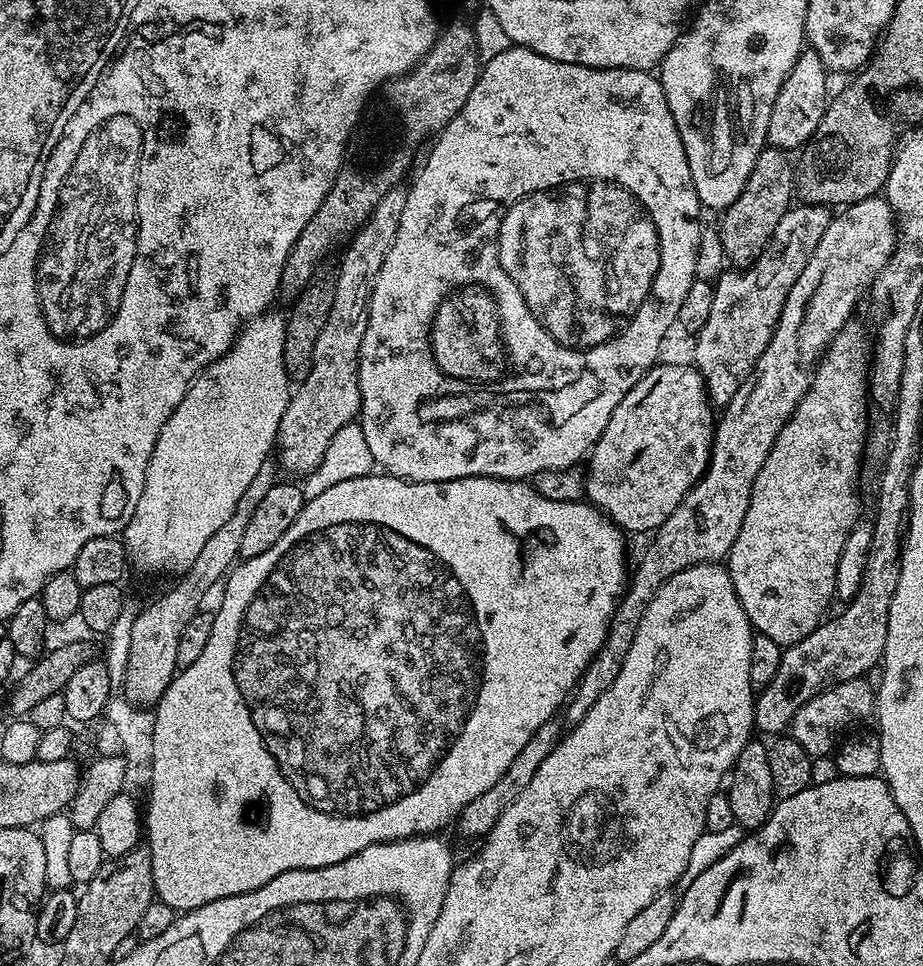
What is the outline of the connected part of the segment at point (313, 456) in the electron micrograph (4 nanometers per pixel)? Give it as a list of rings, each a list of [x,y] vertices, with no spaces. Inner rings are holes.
[[[393,186],[368,215],[368,221],[352,233],[343,249],[345,252],[340,260],[340,273],[334,276],[334,304],[314,345],[313,368],[305,380],[299,381],[297,388],[300,389],[291,393],[286,414],[282,414],[282,422],[278,426],[276,448],[278,464],[283,471],[284,468],[288,472],[300,472],[299,474],[314,471],[318,462],[322,462],[322,454],[326,454],[326,446],[330,446],[330,438],[334,438],[334,434],[338,434],[342,426],[353,423],[360,415],[360,347],[368,325],[368,307],[378,270],[382,270],[382,262],[386,262],[386,254],[390,254],[390,246],[394,246],[394,234],[398,230],[398,222],[402,222],[402,210],[406,207],[407,197],[407,187]]]

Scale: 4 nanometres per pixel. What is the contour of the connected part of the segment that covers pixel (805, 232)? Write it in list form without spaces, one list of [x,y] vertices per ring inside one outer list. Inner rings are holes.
[[[797,203],[782,215],[781,221],[772,234],[772,239],[752,264],[743,270],[725,270],[715,281],[712,289],[714,303],[710,305],[710,318],[706,318],[706,326],[702,326],[702,330],[695,333],[696,345],[692,348],[693,361],[691,360],[704,380],[708,402],[713,409],[727,408],[730,398],[738,394],[738,386],[742,386],[745,378],[752,373],[752,367],[758,362],[758,358],[766,350],[774,334],[790,286],[798,282],[798,274],[802,274],[806,262],[810,262],[810,254],[814,254],[818,242],[822,242],[822,234],[826,234],[826,226],[831,222],[832,217],[833,213],[825,205]]]

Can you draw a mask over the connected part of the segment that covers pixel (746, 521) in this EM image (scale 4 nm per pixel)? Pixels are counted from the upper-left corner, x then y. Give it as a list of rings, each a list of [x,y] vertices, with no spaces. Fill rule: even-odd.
[[[849,322],[844,325],[844,329],[833,338],[832,343],[828,345],[828,349],[825,350],[824,355],[820,357],[820,360],[816,364],[816,371],[812,374],[812,381],[810,386],[806,390],[806,394],[802,398],[802,402],[798,402],[798,406],[794,410],[794,414],[784,423],[782,430],[778,434],[778,438],[774,442],[774,446],[768,451],[768,457],[766,462],[762,462],[762,470],[758,470],[758,478],[754,478],[754,490],[750,494],[750,506],[746,510],[746,518],[742,518],[742,530],[738,530],[738,538],[734,538],[734,546],[728,552],[726,557],[726,567],[729,572],[729,576],[732,579],[734,590],[737,591],[738,601],[742,604],[742,608],[746,612],[749,622],[752,624],[753,629],[759,635],[770,638],[775,644],[781,646],[787,646],[794,642],[802,642],[802,638],[806,638],[806,634],[810,634],[814,631],[818,625],[822,623],[822,617],[824,611],[828,608],[828,603],[833,603],[836,595],[836,571],[838,570],[838,558],[842,554],[842,546],[846,546],[846,538],[852,533],[852,528],[861,519],[860,516],[860,496],[856,493],[856,487],[860,484],[860,460],[862,464],[862,457],[866,452],[866,435],[864,436],[864,419],[868,416],[868,408],[870,409],[870,393],[868,391],[868,373],[870,371],[870,340],[864,337],[862,329],[856,325],[856,322]]]

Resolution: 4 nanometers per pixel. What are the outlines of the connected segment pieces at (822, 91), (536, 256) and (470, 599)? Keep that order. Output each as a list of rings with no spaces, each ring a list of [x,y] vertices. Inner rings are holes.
[[[810,50],[801,52],[799,58],[794,62],[794,66],[786,74],[786,78],[778,90],[778,98],[774,98],[774,106],[770,110],[767,143],[771,147],[800,150],[811,141],[812,135],[818,130],[826,107],[827,76],[828,72],[818,58],[818,54],[814,54]]]
[[[571,176],[571,178],[560,179],[560,184],[543,184],[537,186],[533,192],[519,192],[514,194],[512,204],[496,216],[496,232],[492,238],[492,249],[496,259],[496,268],[512,280],[512,288],[520,292],[520,304],[528,307],[528,316],[536,320],[536,328],[544,331],[544,336],[552,339],[564,352],[573,354],[587,354],[596,352],[596,348],[609,348],[609,345],[616,344],[619,336],[624,336],[627,328],[632,328],[636,316],[640,316],[640,308],[648,304],[652,296],[652,288],[656,288],[656,276],[660,272],[660,264],[664,264],[664,240],[656,225],[656,216],[650,214],[648,204],[640,200],[637,192],[626,190],[623,182],[610,182],[610,177],[602,176]]]
[[[373,474],[373,475],[371,475],[371,476],[363,476],[363,477],[362,477],[362,478],[354,478],[354,479],[353,479],[353,480],[351,480],[351,481],[350,481],[350,482],[338,482],[338,486],[330,486],[330,490],[326,490],[326,494],[318,494],[318,498],[314,498],[314,499],[313,499],[313,500],[309,500],[309,501],[307,501],[307,503],[305,503],[305,506],[304,506],[304,508],[303,508],[303,509],[302,509],[302,511],[301,511],[301,512],[300,512],[300,513],[299,513],[299,514],[298,514],[298,518],[294,518],[294,526],[290,526],[290,530],[286,530],[286,534],[282,534],[282,538],[278,538],[278,542],[274,542],[274,546],[270,546],[270,550],[266,550],[266,554],[258,554],[258,555],[257,555],[257,556],[255,556],[255,557],[254,557],[254,558],[250,558],[250,559],[249,559],[249,560],[245,560],[245,559],[241,559],[241,560],[240,560],[240,561],[239,561],[239,563],[237,563],[237,564],[236,564],[236,565],[235,565],[235,567],[233,567],[233,568],[232,568],[232,569],[231,569],[231,571],[229,571],[229,572],[228,572],[228,573],[227,573],[227,576],[226,576],[226,583],[225,583],[225,584],[224,584],[224,585],[223,585],[223,588],[224,588],[224,587],[225,587],[225,588],[224,588],[224,597],[222,597],[222,598],[221,598],[221,600],[220,600],[220,609],[218,609],[218,610],[217,610],[217,609],[215,609],[215,612],[214,612],[214,615],[213,615],[213,617],[212,617],[212,629],[211,629],[211,630],[210,630],[210,642],[206,642],[206,650],[202,650],[202,654],[201,654],[201,656],[199,656],[199,657],[198,657],[198,658],[197,658],[197,659],[196,659],[196,661],[194,661],[194,663],[192,663],[192,664],[191,664],[191,665],[190,665],[190,666],[189,666],[189,667],[188,667],[188,668],[180,668],[180,669],[179,669],[179,671],[177,671],[177,672],[176,672],[176,674],[175,674],[175,676],[174,676],[174,677],[173,677],[173,679],[172,679],[172,681],[171,681],[171,682],[170,682],[170,684],[169,684],[169,685],[168,685],[168,686],[166,686],[166,690],[165,690],[165,693],[164,693],[164,694],[162,694],[162,696],[161,696],[161,698],[160,698],[160,700],[159,700],[159,701],[157,701],[157,703],[156,703],[156,704],[155,704],[155,705],[154,705],[154,715],[153,715],[153,717],[152,717],[152,721],[153,721],[153,722],[154,722],[154,754],[153,754],[153,755],[152,755],[152,762],[151,762],[151,765],[150,765],[150,773],[151,773],[151,772],[152,772],[152,793],[150,793],[150,794],[149,794],[149,796],[148,796],[148,810],[147,810],[147,806],[146,806],[146,841],[147,841],[147,844],[148,844],[148,846],[149,846],[149,848],[150,848],[150,854],[151,854],[151,855],[152,855],[152,860],[153,860],[153,886],[154,886],[154,888],[155,888],[155,899],[156,899],[156,900],[157,900],[157,901],[159,901],[159,903],[161,903],[161,904],[165,904],[165,905],[166,905],[166,906],[170,906],[170,907],[171,907],[171,908],[175,908],[175,909],[176,909],[176,911],[177,911],[177,913],[180,913],[180,914],[183,914],[183,913],[185,913],[185,912],[188,912],[188,911],[189,911],[189,910],[191,910],[191,909],[192,909],[192,908],[197,908],[197,907],[198,907],[198,906],[206,906],[206,902],[214,902],[214,901],[215,901],[215,900],[217,900],[217,899],[218,899],[218,898],[226,898],[226,897],[227,897],[227,896],[237,896],[237,895],[238,895],[238,894],[242,894],[242,893],[243,893],[243,892],[253,892],[253,891],[254,891],[254,890],[255,890],[255,888],[261,888],[261,887],[262,887],[262,885],[264,885],[264,884],[265,884],[265,883],[266,883],[266,882],[270,882],[270,881],[271,881],[271,880],[273,880],[273,878],[275,878],[275,876],[277,876],[277,875],[278,875],[278,874],[282,874],[282,873],[283,873],[283,872],[289,872],[289,871],[290,871],[290,870],[298,870],[298,869],[299,869],[299,868],[325,868],[325,867],[326,867],[326,866],[334,866],[334,865],[335,865],[335,864],[337,864],[337,863],[338,863],[338,862],[342,862],[342,861],[343,861],[343,860],[345,860],[345,859],[346,859],[346,858],[350,858],[350,857],[351,857],[351,856],[353,856],[353,855],[354,855],[354,854],[358,854],[358,853],[359,853],[359,852],[361,852],[361,851],[362,851],[362,850],[366,850],[366,846],[374,846],[374,845],[375,845],[375,844],[386,844],[386,843],[388,843],[388,841],[390,841],[390,840],[407,840],[407,839],[409,839],[409,838],[411,838],[411,837],[413,837],[413,836],[427,836],[427,835],[429,835],[429,834],[436,834],[436,833],[439,833],[439,832],[440,832],[440,831],[441,831],[441,830],[440,830],[440,829],[439,829],[439,828],[444,828],[444,827],[446,827],[446,826],[447,826],[447,824],[448,824],[448,823],[450,823],[450,822],[451,822],[451,820],[452,820],[452,823],[453,823],[453,821],[455,821],[455,820],[456,820],[456,819],[457,819],[457,817],[459,817],[459,815],[460,815],[460,811],[461,811],[461,810],[462,810],[462,809],[464,809],[464,807],[465,807],[465,806],[467,806],[467,805],[468,805],[468,804],[469,804],[469,803],[470,803],[470,802],[474,802],[474,798],[478,798],[478,794],[482,794],[482,793],[484,793],[484,791],[485,791],[485,790],[490,790],[490,786],[494,786],[494,782],[498,782],[498,778],[502,778],[502,774],[506,774],[506,766],[510,766],[510,762],[514,762],[514,757],[516,757],[516,756],[517,756],[517,755],[518,755],[518,750],[522,750],[522,746],[526,746],[526,742],[530,742],[530,738],[531,738],[531,737],[532,737],[532,735],[534,735],[534,734],[535,734],[535,732],[537,732],[537,731],[538,731],[538,730],[539,730],[539,728],[540,728],[540,727],[541,727],[541,726],[542,726],[542,725],[543,725],[543,724],[545,724],[545,723],[546,723],[546,722],[547,722],[547,720],[550,720],[550,719],[553,719],[553,717],[555,717],[555,716],[556,716],[556,715],[557,715],[557,714],[556,714],[556,713],[555,713],[555,712],[556,712],[556,711],[558,711],[558,713],[559,713],[559,712],[560,712],[560,711],[561,711],[561,708],[562,708],[562,705],[563,705],[563,704],[564,704],[564,703],[565,703],[565,701],[567,701],[567,700],[568,700],[568,699],[569,699],[569,696],[570,696],[570,693],[571,693],[571,692],[572,692],[572,691],[573,691],[573,689],[575,689],[575,687],[576,687],[576,685],[577,685],[577,684],[578,684],[578,683],[579,683],[579,681],[580,681],[580,678],[581,678],[581,676],[582,676],[582,675],[583,675],[583,673],[584,673],[584,672],[585,672],[585,671],[586,671],[586,669],[587,669],[587,667],[588,667],[588,666],[590,666],[590,662],[591,662],[591,661],[592,661],[592,659],[593,659],[593,658],[594,658],[594,654],[595,654],[595,653],[596,653],[596,651],[598,651],[598,650],[599,650],[599,649],[600,649],[600,647],[601,647],[601,646],[602,646],[602,642],[603,642],[603,641],[604,641],[604,639],[605,639],[605,638],[606,638],[606,636],[607,636],[607,634],[608,634],[608,624],[609,624],[609,623],[611,623],[611,621],[612,621],[612,615],[613,615],[613,614],[614,614],[614,610],[615,610],[615,609],[616,609],[616,601],[617,601],[617,600],[619,600],[619,599],[620,599],[620,596],[621,596],[621,595],[622,595],[622,594],[623,594],[623,593],[624,593],[624,589],[625,589],[625,587],[626,587],[626,581],[627,581],[627,579],[628,579],[628,577],[629,577],[629,575],[630,575],[630,568],[629,568],[629,565],[627,565],[627,566],[626,566],[626,565],[624,565],[624,539],[626,539],[626,536],[625,536],[625,533],[624,533],[624,532],[623,532],[623,531],[621,531],[621,529],[619,529],[619,528],[617,528],[617,527],[616,527],[616,525],[615,525],[615,524],[613,524],[613,523],[612,523],[612,521],[611,521],[611,520],[609,520],[609,519],[608,519],[608,517],[607,517],[607,516],[605,516],[605,515],[604,515],[604,513],[603,513],[603,512],[601,512],[601,511],[600,511],[600,509],[599,509],[599,508],[593,508],[593,507],[592,507],[592,505],[591,505],[591,504],[589,504],[589,503],[587,503],[587,502],[581,502],[581,501],[580,501],[580,500],[576,500],[576,501],[566,501],[566,502],[556,502],[556,501],[551,501],[551,500],[550,500],[550,499],[548,499],[548,498],[544,498],[544,497],[543,497],[543,496],[542,496],[542,495],[541,495],[541,494],[539,494],[539,493],[538,493],[538,492],[536,492],[536,491],[535,491],[535,489],[533,489],[533,488],[532,488],[532,486],[531,486],[531,483],[528,483],[528,482],[525,482],[525,481],[523,481],[523,480],[499,480],[499,479],[498,479],[498,478],[490,478],[490,477],[489,477],[489,476],[471,476],[471,477],[470,477],[470,478],[458,478],[458,479],[457,479],[457,480],[435,480],[435,481],[434,481],[434,482],[418,482],[418,483],[417,483],[417,484],[413,484],[413,483],[412,483],[412,481],[411,481],[411,480],[406,480],[406,479],[403,479],[403,478],[401,478],[401,477],[398,477],[398,476],[390,476],[390,475],[387,475],[387,474]]]

